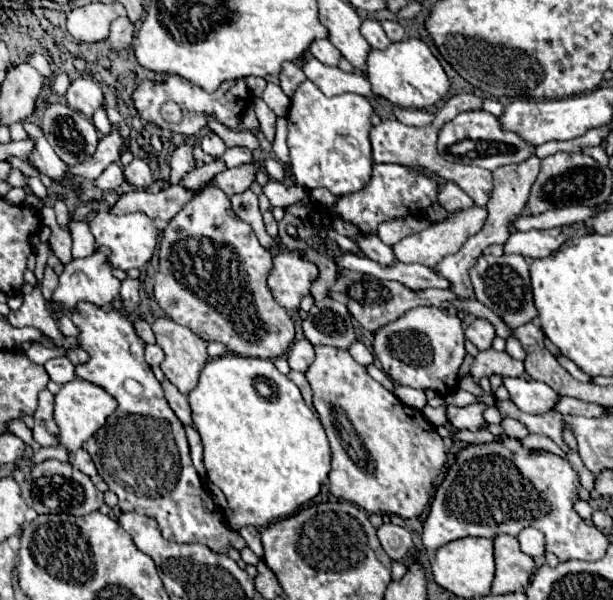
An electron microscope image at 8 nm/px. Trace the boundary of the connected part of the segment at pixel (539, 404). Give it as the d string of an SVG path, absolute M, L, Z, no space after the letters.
M504 379L504 387L510 393L510 399L516 403L518 409L526 413L544 415L554 409L560 401L560 395L542 381L524 381L524 379Z

